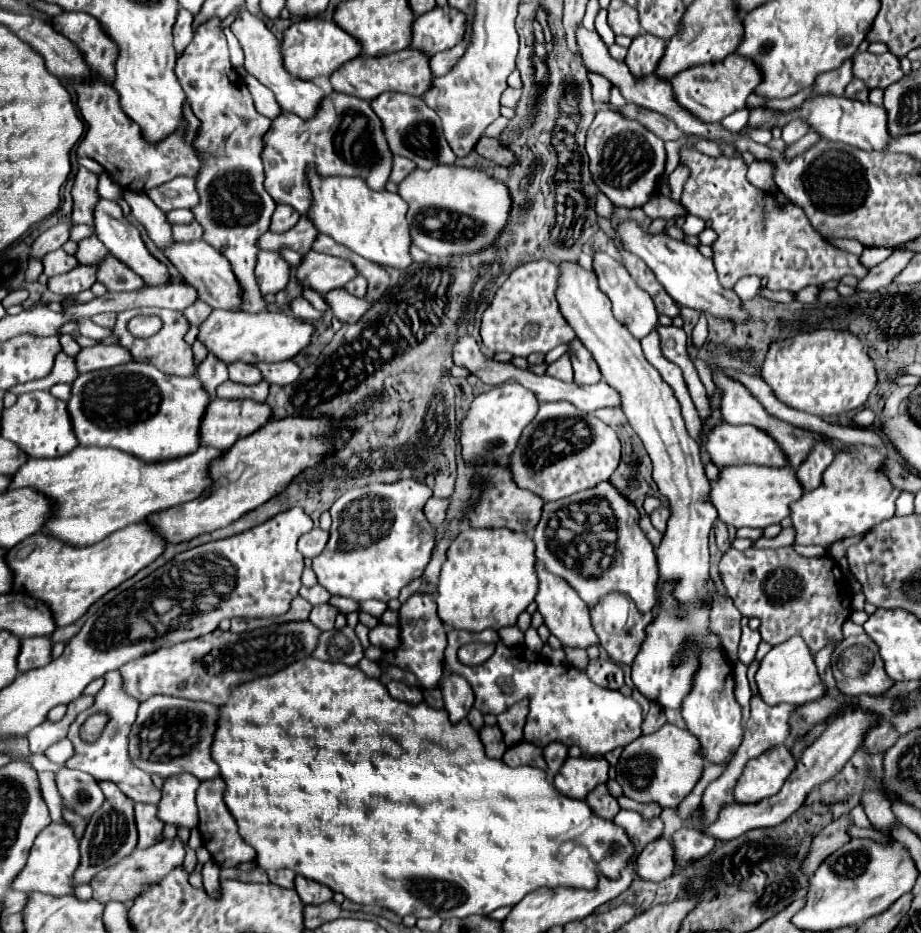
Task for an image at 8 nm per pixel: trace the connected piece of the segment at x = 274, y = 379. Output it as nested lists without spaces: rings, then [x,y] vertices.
[[[281,361],[281,363],[259,363],[257,365],[263,379],[269,383],[277,383],[277,385],[289,385],[291,381],[295,381],[301,373],[299,365],[293,361]]]

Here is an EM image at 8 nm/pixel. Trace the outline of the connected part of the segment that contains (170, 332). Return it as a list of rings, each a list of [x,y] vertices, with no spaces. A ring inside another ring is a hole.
[[[143,307],[143,309],[129,309],[129,311],[123,311],[117,315],[117,323],[113,327],[113,335],[117,337],[117,345],[125,347],[133,361],[137,363],[149,363],[149,365],[155,365],[159,371],[167,373],[167,375],[179,375],[179,377],[191,377],[197,373],[197,367],[195,367],[195,357],[193,357],[193,349],[191,345],[187,345],[183,341],[185,333],[189,329],[189,323],[185,319],[183,313],[179,311],[169,311],[169,309],[155,309],[155,307]],[[135,315],[157,315],[161,321],[163,321],[163,327],[153,335],[153,337],[147,337],[147,339],[137,339],[133,337],[129,331],[127,331],[127,323],[131,317]]]

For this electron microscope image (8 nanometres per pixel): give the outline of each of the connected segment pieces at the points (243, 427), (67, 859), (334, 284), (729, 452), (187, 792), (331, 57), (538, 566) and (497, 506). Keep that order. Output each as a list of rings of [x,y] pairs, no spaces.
[[[215,399],[211,401],[201,425],[201,445],[227,451],[237,439],[263,427],[271,415],[273,409],[267,403],[251,399]]]
[[[51,823],[35,839],[35,845],[29,853],[29,861],[27,861],[23,873],[17,877],[17,881],[13,881],[11,889],[25,891],[25,893],[29,893],[31,889],[41,891],[41,893],[55,893],[55,895],[71,893],[73,873],[77,871],[77,867],[79,867],[79,841],[75,839],[69,825]]]
[[[309,251],[303,257],[303,263],[297,267],[299,283],[313,287],[321,295],[325,295],[331,289],[345,287],[345,283],[349,283],[357,275],[359,273],[349,259],[315,251]]]
[[[721,423],[707,431],[705,449],[717,467],[723,465],[767,465],[767,467],[789,467],[789,459],[781,445],[755,425],[729,425]]]
[[[191,775],[169,777],[161,789],[159,801],[159,819],[167,825],[175,827],[197,827],[197,805],[195,805],[195,791],[199,781]]]
[[[317,17],[293,23],[285,31],[281,49],[283,49],[285,67],[289,69],[291,75],[295,75],[299,79],[315,79],[319,75],[329,77],[343,63],[361,55],[361,43],[355,37],[351,37],[347,31],[343,31],[335,21],[317,19]]]
[[[541,561],[535,563],[535,573],[539,575],[539,589],[537,589],[537,595],[535,595],[535,603],[537,603],[537,611],[543,615],[549,631],[563,645],[569,645],[569,647],[587,649],[587,645],[599,643],[599,637],[597,637],[597,633],[593,631],[593,625],[591,625],[589,609],[583,603],[583,599],[575,593],[575,589],[571,589],[571,585],[567,585],[567,581],[563,581],[563,577],[549,573]]]
[[[497,465],[491,469],[491,485],[487,485],[487,493],[483,493],[483,497],[479,501],[475,501],[473,511],[467,511],[467,515],[469,515],[471,527],[475,527],[475,529],[477,527],[483,527],[483,529],[505,527],[505,529],[511,529],[517,533],[529,533],[539,523],[543,505],[545,505],[545,501],[541,497],[537,497],[535,493],[515,487],[507,467]]]

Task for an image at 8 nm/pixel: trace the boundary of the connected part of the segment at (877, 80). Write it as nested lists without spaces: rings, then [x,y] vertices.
[[[867,51],[855,55],[855,77],[867,81],[871,89],[885,89],[891,83],[899,81],[903,77],[903,71],[899,67],[899,59],[891,51],[883,55],[873,55]]]

